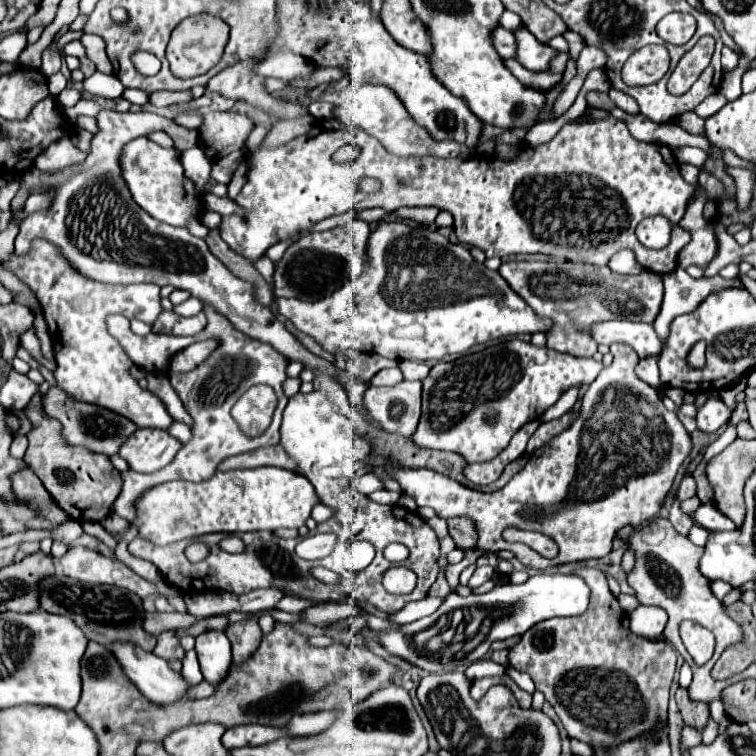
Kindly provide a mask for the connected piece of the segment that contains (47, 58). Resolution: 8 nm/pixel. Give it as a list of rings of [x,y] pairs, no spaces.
[[[58,38],[56,44],[52,44],[50,48],[46,48],[46,52],[44,52],[44,56],[42,56],[42,68],[40,68],[42,74],[52,76],[52,74],[56,74],[56,72],[60,70],[60,56],[58,56],[58,50],[62,50],[64,44],[66,44],[66,40],[64,40],[64,38]]]

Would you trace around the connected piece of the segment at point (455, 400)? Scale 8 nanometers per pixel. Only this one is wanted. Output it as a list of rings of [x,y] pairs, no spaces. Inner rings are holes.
[[[518,338],[448,364],[434,364],[422,380],[422,418],[412,440],[422,448],[456,452],[468,464],[488,462],[508,446],[516,430],[540,418],[564,390],[594,382],[602,366],[594,358],[568,358]]]

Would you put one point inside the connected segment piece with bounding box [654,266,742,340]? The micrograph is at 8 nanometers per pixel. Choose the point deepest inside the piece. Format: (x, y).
(682, 293)

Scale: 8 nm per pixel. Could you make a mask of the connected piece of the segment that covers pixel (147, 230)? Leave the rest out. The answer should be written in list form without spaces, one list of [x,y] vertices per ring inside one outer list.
[[[102,110],[98,114],[100,132],[94,136],[90,156],[76,164],[66,166],[54,174],[46,174],[36,170],[34,166],[20,172],[16,180],[20,182],[20,190],[11,202],[11,210],[21,209],[32,190],[42,188],[44,192],[54,192],[54,200],[48,210],[38,214],[30,214],[20,224],[20,234],[16,236],[16,254],[26,254],[30,250],[30,242],[34,238],[46,238],[54,242],[62,254],[88,278],[106,284],[136,284],[136,282],[150,282],[158,286],[172,284],[174,288],[188,290],[192,296],[210,302],[216,306],[240,332],[274,346],[280,354],[288,360],[302,362],[322,374],[332,374],[336,382],[346,388],[350,406],[366,416],[364,410],[364,392],[368,388],[366,382],[358,380],[356,376],[338,370],[334,364],[318,358],[316,354],[308,352],[276,316],[272,314],[270,306],[264,306],[254,296],[254,286],[238,276],[234,276],[206,246],[202,238],[192,236],[186,228],[176,228],[164,222],[154,220],[146,214],[132,198],[130,190],[122,178],[120,158],[122,148],[138,136],[148,136],[150,132],[166,132],[178,150],[188,150],[198,144],[198,130],[186,128],[176,124],[174,120],[162,118],[150,112],[112,112]]]

